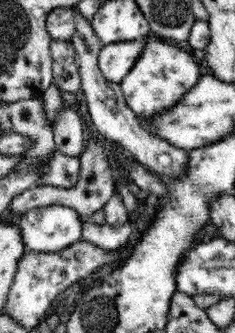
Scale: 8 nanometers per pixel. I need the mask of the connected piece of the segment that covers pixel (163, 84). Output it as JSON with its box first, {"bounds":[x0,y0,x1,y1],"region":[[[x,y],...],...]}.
{"bounds":[119,38,202,122],"region":[[[151,38],[142,56],[136,60],[134,68],[119,82],[121,91],[132,112],[141,120],[150,122],[164,112],[176,108],[180,100],[200,82],[202,78],[200,65],[184,45],[177,45],[158,38]]]}

